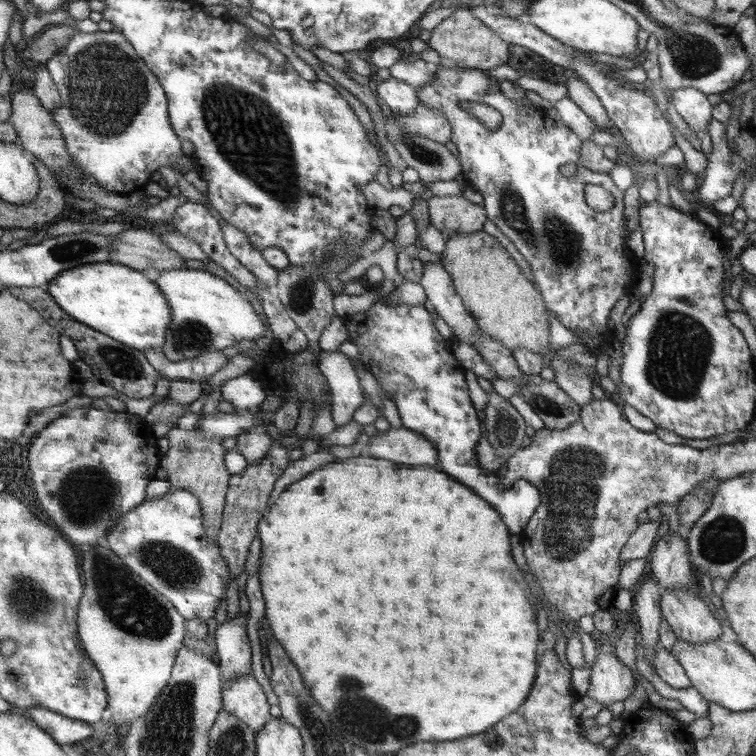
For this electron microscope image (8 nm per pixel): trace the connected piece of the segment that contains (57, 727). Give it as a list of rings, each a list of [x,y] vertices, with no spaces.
[[[44,706],[26,709],[27,714],[32,716],[36,724],[51,733],[60,744],[73,745],[80,740],[86,740],[88,736],[94,734],[94,728],[97,728],[82,720],[72,720]]]

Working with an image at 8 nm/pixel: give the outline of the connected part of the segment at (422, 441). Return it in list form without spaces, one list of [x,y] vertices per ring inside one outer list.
[[[390,427],[386,432],[378,432],[376,436],[371,436],[365,454],[410,466],[418,464],[434,466],[438,462],[434,444],[418,432],[404,427],[397,429]]]

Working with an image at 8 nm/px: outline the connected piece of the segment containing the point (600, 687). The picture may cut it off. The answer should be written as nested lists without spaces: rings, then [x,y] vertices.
[[[614,638],[606,640],[598,648],[591,672],[591,686],[586,696],[602,703],[604,707],[629,698],[634,692],[636,680],[630,667],[618,660],[614,653]]]

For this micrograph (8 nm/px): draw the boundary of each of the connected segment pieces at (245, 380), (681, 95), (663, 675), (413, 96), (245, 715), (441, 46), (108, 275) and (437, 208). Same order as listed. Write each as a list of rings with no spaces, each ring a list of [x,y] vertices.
[[[251,373],[226,380],[220,385],[220,392],[221,397],[230,402],[235,409],[246,411],[254,406],[260,407],[268,390],[264,388],[262,381],[252,377]]]
[[[682,88],[674,91],[672,103],[679,117],[700,139],[708,129],[708,122],[713,119],[713,106],[708,102],[708,96],[696,88]]]
[[[660,642],[656,644],[656,654],[654,654],[654,662],[652,663],[654,663],[654,670],[663,684],[677,690],[691,687],[691,681],[686,675],[684,667]]]
[[[396,78],[373,84],[373,91],[382,107],[391,111],[390,115],[412,115],[421,105],[415,86]]]
[[[252,674],[224,683],[222,698],[223,710],[234,713],[255,731],[264,728],[272,717],[271,705]]]
[[[467,7],[455,8],[455,11],[446,20],[442,20],[436,28],[433,28],[427,44],[441,57],[450,58],[456,62],[458,68],[471,69],[472,71],[496,69],[507,64],[508,58],[510,58],[508,42],[489,25],[484,24]]]
[[[112,262],[84,264],[61,272],[46,286],[46,291],[72,318],[125,346],[148,352],[162,350],[167,342],[172,309],[151,273]]]
[[[462,194],[430,195],[427,201],[431,224],[442,231],[446,238],[479,231],[487,221],[486,210],[482,206],[472,204]]]

